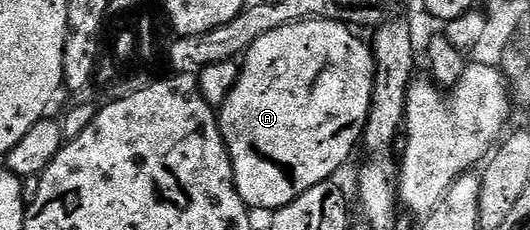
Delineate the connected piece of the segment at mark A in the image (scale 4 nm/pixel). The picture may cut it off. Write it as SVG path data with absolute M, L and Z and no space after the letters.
M318 19L294 21L291 25L282 25L273 31L269 31L269 35L261 35L261 39L257 39L247 48L247 52L241 61L239 77L235 80L235 86L229 91L225 103L218 106L217 116L223 142L227 144L227 150L231 156L235 186L241 195L241 199L247 204L248 210L269 209L268 211L276 211L293 203L303 192L317 187L322 181L332 180L336 176L334 173L350 159L355 145L357 149L360 144L373 99L375 63L370 44L366 40L363 42L357 34L351 33L351 28L350 24L342 21L321 21Z

